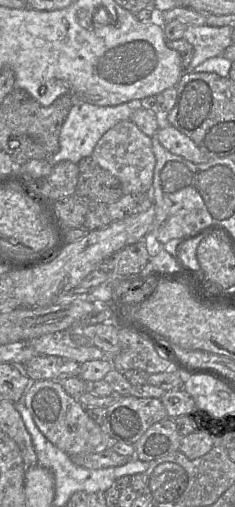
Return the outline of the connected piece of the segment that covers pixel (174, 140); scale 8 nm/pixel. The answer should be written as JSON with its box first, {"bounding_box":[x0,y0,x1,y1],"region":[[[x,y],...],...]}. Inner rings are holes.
{"bounding_box":[153,125,209,164],"region":[[[172,125],[160,127],[153,137],[171,153],[181,156],[194,164],[202,164],[209,161],[188,136]]]}

